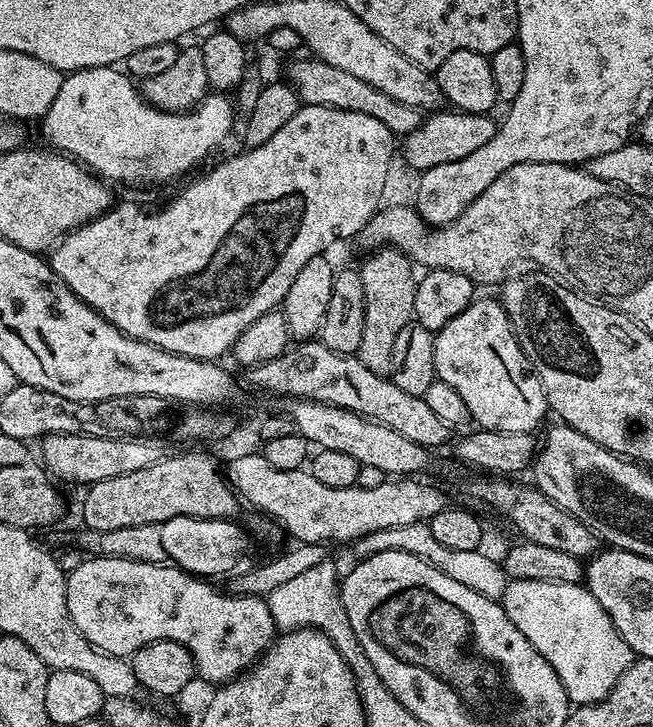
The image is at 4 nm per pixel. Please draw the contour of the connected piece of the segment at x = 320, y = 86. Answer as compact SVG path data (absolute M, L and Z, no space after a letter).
M327 59L320 60L296 60L288 68L287 83L296 92L296 97L304 104L325 104L335 108L350 108L359 112L370 114L372 118L378 118L393 134L407 134L420 124L422 112L419 108L410 108L405 104L383 96L374 90L360 78L354 78L352 74L346 74L344 70L338 70L328 64Z

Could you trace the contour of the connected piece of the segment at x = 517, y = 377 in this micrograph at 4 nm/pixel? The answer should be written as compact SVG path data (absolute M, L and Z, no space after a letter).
M473 299L469 308L462 310L458 318L454 318L446 327L435 333L434 366L436 375L446 386L454 386L458 390L462 402L466 402L466 410L470 410L472 420L481 429L490 432L532 432L540 424L544 412L549 411L548 400L544 396L544 388L535 372L528 366L520 343L512 332L512 323L503 307L492 300Z

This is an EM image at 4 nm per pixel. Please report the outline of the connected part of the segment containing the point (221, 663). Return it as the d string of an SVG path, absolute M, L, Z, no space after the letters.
M93 556L85 559L85 564L77 566L73 572L69 571L66 576L64 585L64 594L66 598L65 606L68 608L68 616L74 622L76 629L80 634L88 639L100 652L105 652L108 656L122 656L131 658L138 649L146 646L150 642L158 642L159 640L173 640L182 646L186 646L188 651L196 658L196 671L202 677L208 680L220 680L216 682L224 682L235 677L242 669L249 665L253 658L259 657L261 653L267 649L270 641L273 639L274 633L277 631L277 624L272 619L271 612L267 603L261 597L254 595L236 595L236 596L219 596L212 589L207 588L203 579L190 576L181 568L175 567L169 563L151 564L148 560L131 560L130 558L114 558L113 556Z

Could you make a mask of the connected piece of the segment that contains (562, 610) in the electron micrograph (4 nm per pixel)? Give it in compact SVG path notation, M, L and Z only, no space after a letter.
M509 579L502 595L504 612L526 634L530 646L552 666L573 705L599 700L628 668L630 649L598 598L583 583Z

